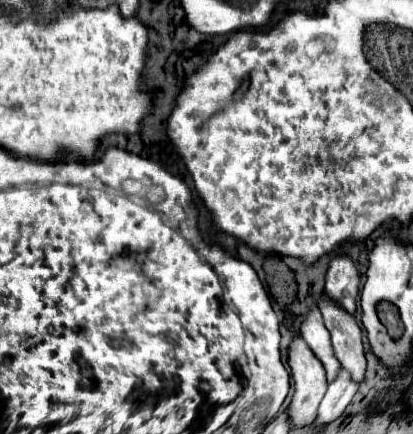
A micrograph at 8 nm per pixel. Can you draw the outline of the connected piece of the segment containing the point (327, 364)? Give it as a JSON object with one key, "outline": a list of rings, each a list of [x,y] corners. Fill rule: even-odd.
{"outline":[[[313,307],[307,315],[307,319],[301,325],[301,337],[313,351],[313,355],[323,363],[327,381],[335,381],[339,373],[339,363],[335,361],[335,355],[331,353],[331,337],[327,337],[327,329],[323,325],[323,317],[317,307]]]}

